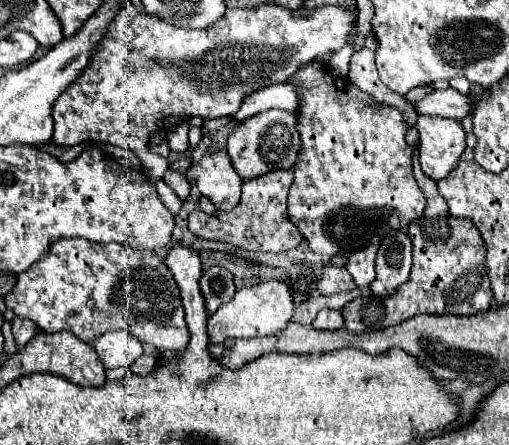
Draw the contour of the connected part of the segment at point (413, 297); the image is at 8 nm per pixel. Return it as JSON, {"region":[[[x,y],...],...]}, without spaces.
{"region":[[[415,163],[413,167],[415,167],[417,181],[421,181],[421,189],[425,191],[425,195],[429,199],[421,219],[417,219],[409,225],[409,237],[413,241],[413,271],[409,275],[409,281],[403,283],[393,295],[389,295],[385,299],[377,299],[375,295],[363,295],[363,297],[351,301],[349,305],[345,305],[341,313],[345,317],[345,327],[351,333],[359,335],[365,331],[377,331],[377,329],[393,327],[393,325],[407,321],[409,317],[423,315],[423,313],[425,315],[477,315],[477,313],[491,309],[493,291],[491,291],[487,265],[485,265],[485,247],[487,245],[485,245],[479,229],[469,219],[453,217],[449,213],[445,199],[437,191],[437,183],[427,179],[427,175],[423,175],[419,163]]]}

